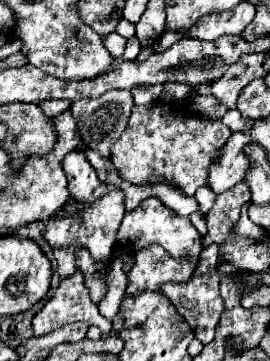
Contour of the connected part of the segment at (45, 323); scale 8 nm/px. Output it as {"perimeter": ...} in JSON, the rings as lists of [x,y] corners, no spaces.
{"perimeter":[[[80,271],[60,281],[60,287],[52,295],[52,299],[48,299],[32,319],[32,329],[34,335],[40,337],[76,321],[96,325],[104,335],[112,331],[112,323],[100,315],[98,307],[90,299],[90,291]]]}

